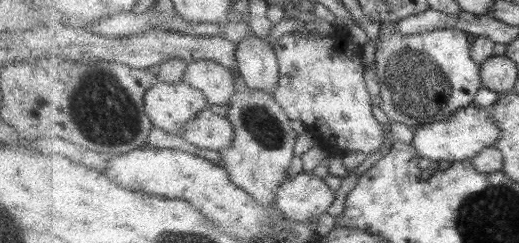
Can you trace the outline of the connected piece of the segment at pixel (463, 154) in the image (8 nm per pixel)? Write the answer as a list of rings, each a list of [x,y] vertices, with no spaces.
[[[474,104],[463,109],[455,110],[446,120],[427,124],[414,129],[413,145],[421,157],[440,162],[447,160],[451,163],[473,159],[482,150],[495,144],[500,138],[498,122],[492,118],[487,107]]]

